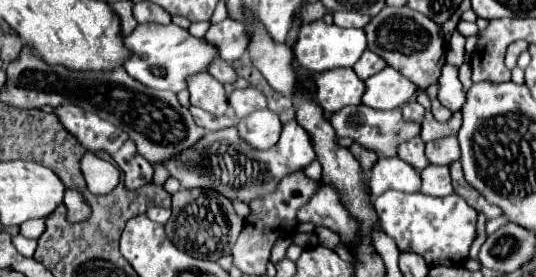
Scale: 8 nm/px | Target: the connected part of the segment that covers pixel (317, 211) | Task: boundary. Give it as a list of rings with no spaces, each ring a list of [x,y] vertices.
[[[320,184],[308,204],[296,212],[296,218],[300,222],[312,222],[332,228],[342,236],[344,244],[348,244],[348,236],[352,236],[352,228],[356,228],[356,224],[348,220],[348,212],[344,212],[344,208],[336,204],[336,192],[332,192],[332,188],[324,184]]]

